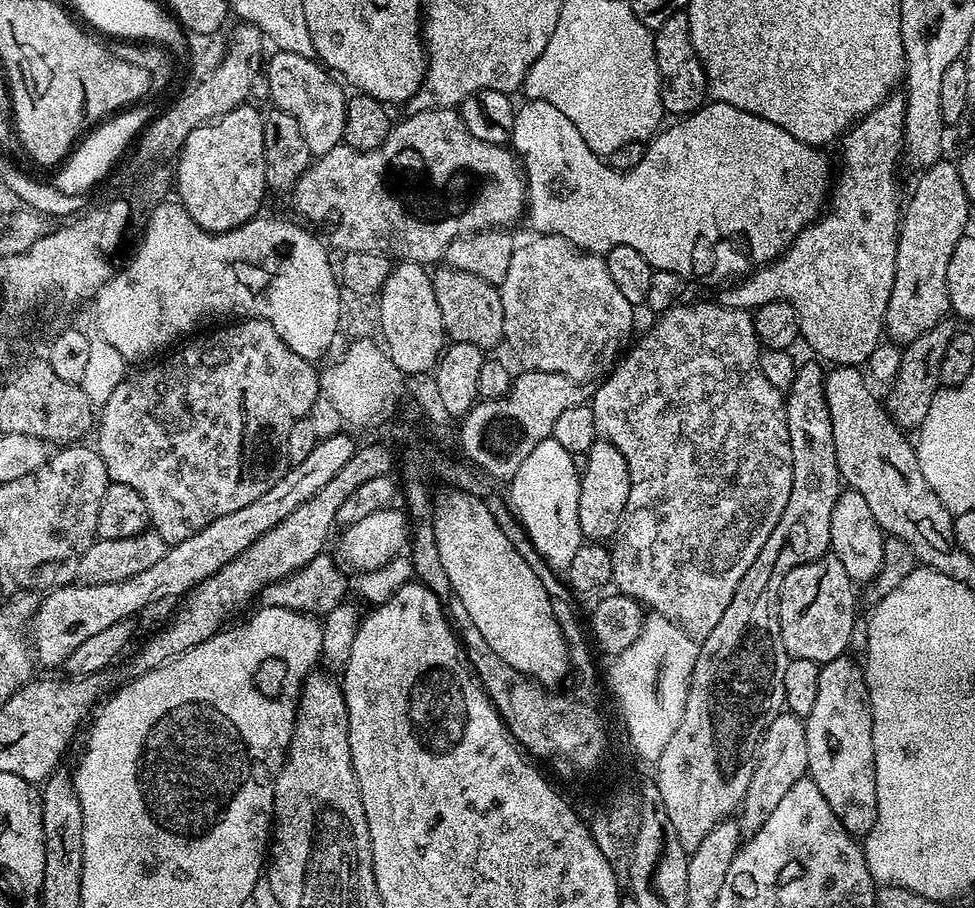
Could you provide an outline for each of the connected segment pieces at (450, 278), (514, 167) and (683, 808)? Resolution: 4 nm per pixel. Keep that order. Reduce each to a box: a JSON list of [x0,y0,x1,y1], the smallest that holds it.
[[431,266,504,350],[290,107,528,266],[654,363,842,850]]

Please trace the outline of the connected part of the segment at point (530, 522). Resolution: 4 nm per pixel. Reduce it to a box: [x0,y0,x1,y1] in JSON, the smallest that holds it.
[510,438,586,570]

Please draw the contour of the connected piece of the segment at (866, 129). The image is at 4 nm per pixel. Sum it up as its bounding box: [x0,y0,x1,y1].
[718,94,906,366]

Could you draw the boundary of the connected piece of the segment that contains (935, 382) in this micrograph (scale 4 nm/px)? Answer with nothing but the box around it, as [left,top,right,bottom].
[886,318,954,430]

